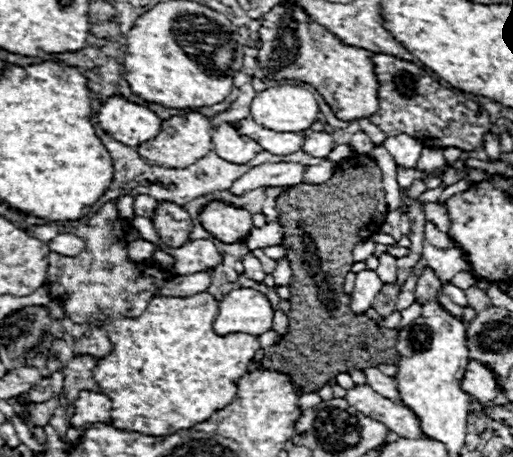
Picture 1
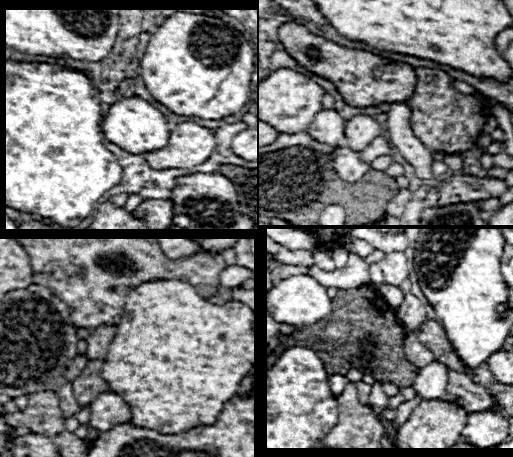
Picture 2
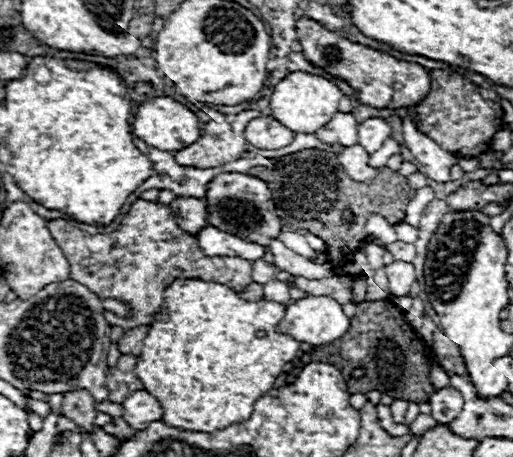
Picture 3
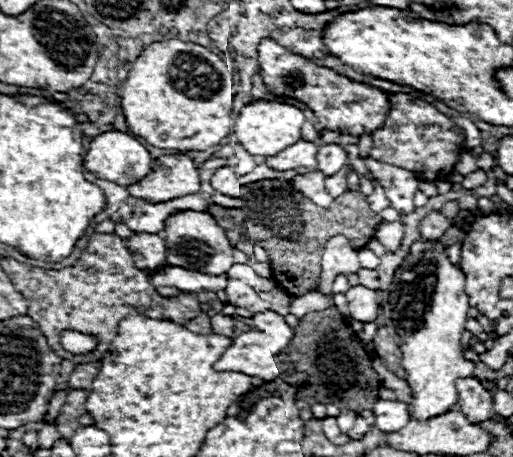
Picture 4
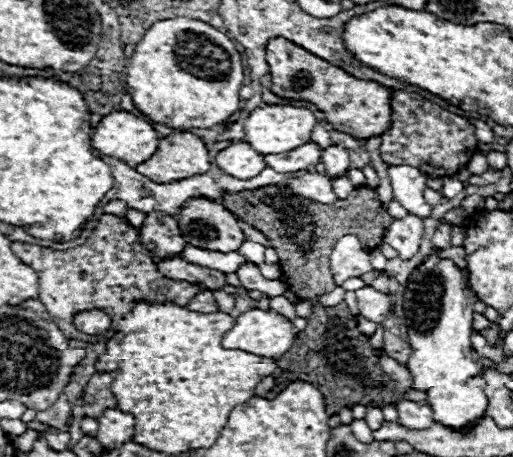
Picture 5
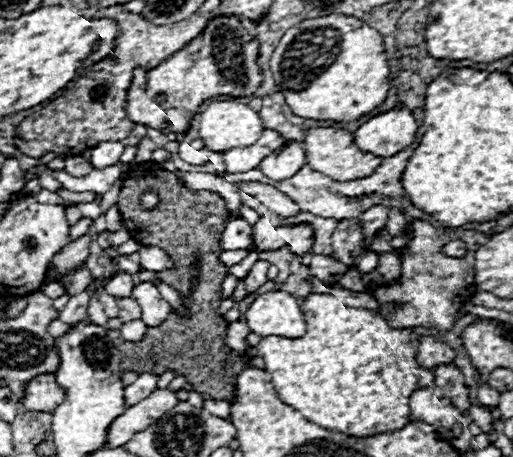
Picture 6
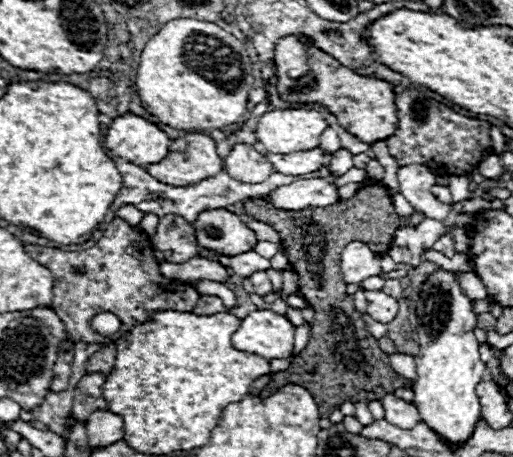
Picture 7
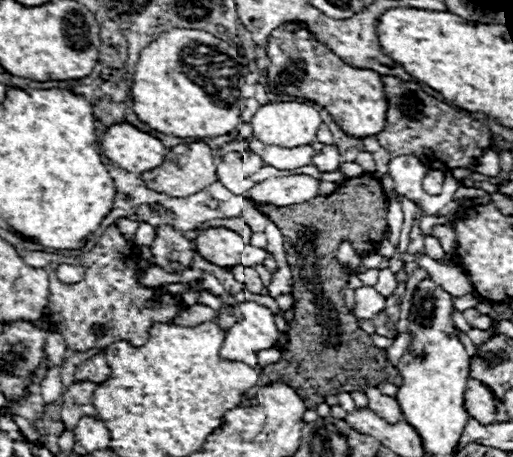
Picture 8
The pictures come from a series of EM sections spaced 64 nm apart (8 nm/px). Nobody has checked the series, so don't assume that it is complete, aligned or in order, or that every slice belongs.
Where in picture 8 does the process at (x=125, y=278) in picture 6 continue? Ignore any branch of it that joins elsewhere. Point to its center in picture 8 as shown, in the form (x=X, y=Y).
(x=386, y=283)

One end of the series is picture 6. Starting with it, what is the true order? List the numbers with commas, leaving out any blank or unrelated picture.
6, 1, 8, 7, 5, 4, 3, 2

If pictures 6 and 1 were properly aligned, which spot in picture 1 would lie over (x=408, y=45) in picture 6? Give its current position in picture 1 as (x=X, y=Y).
(x=105, y=36)

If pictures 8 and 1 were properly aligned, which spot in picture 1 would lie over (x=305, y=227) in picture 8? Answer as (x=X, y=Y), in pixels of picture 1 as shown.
(x=304, y=210)

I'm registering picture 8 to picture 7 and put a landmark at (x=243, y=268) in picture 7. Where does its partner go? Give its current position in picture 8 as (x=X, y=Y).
(x=235, y=276)

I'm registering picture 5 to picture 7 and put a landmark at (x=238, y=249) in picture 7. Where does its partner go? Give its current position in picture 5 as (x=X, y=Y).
(x=229, y=248)

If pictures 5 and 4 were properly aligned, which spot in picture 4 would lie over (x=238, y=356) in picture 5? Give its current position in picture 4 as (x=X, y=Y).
(x=231, y=378)

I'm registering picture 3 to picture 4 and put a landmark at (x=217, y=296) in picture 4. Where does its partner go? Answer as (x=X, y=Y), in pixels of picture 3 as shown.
(x=267, y=262)

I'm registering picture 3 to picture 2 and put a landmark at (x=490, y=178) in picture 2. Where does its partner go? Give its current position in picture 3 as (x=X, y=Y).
(x=505, y=180)

